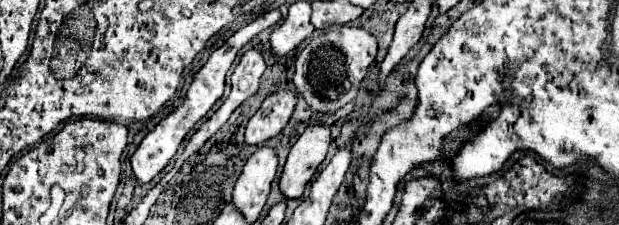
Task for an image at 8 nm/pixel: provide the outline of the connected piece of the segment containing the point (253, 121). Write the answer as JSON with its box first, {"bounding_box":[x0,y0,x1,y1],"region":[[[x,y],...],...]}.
{"bounding_box":[246,90,296,146],"region":[[[290,90],[270,94],[262,102],[258,112],[250,118],[246,126],[246,142],[260,146],[278,132],[282,132],[294,108],[296,108],[296,96]]]}

